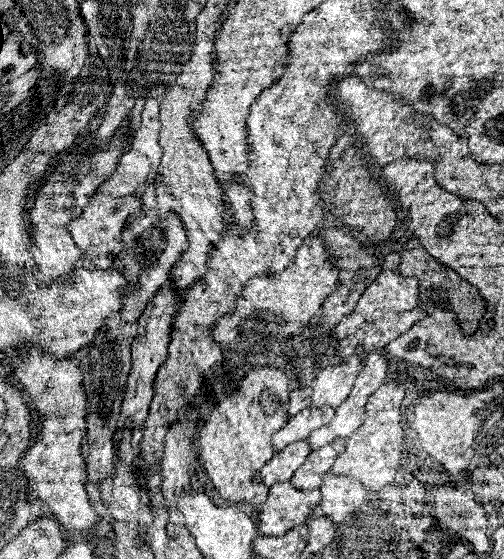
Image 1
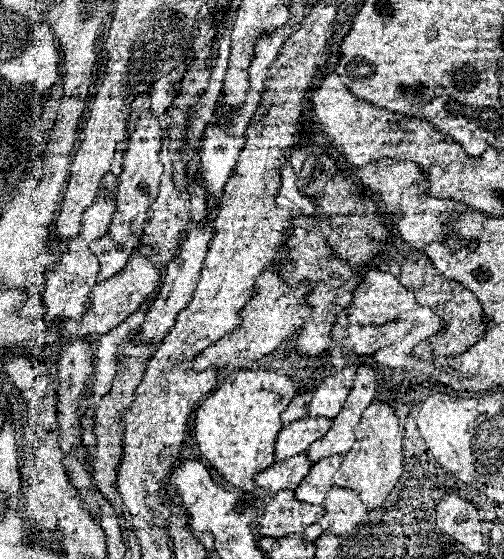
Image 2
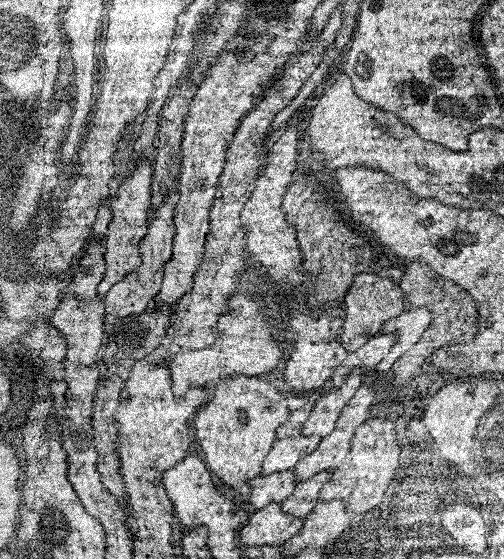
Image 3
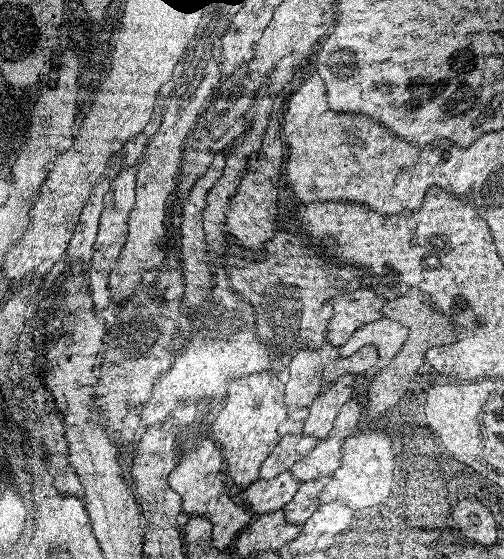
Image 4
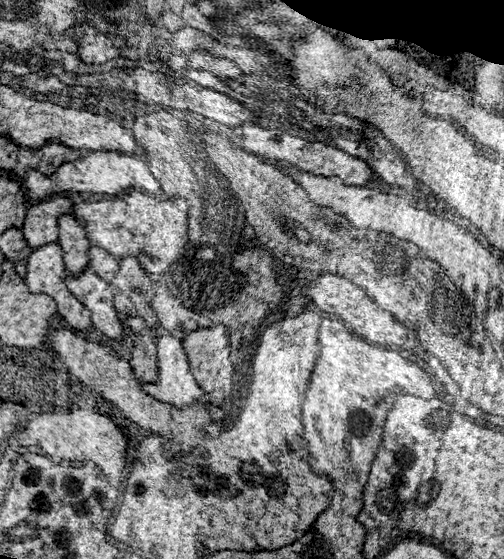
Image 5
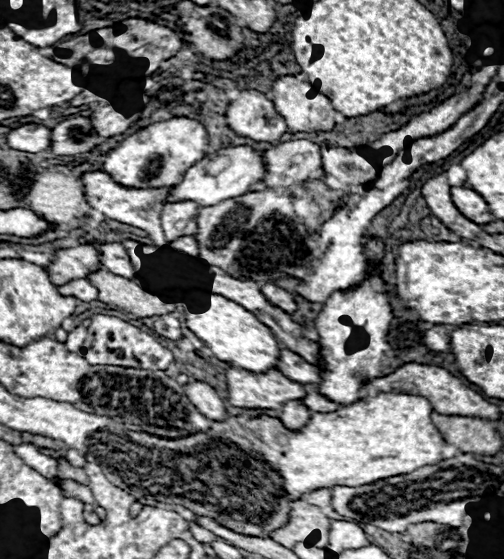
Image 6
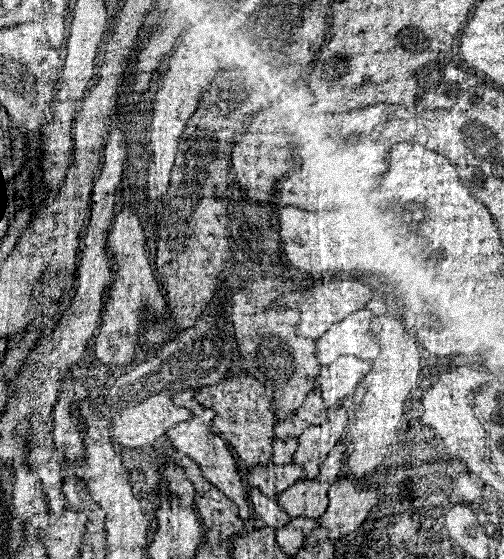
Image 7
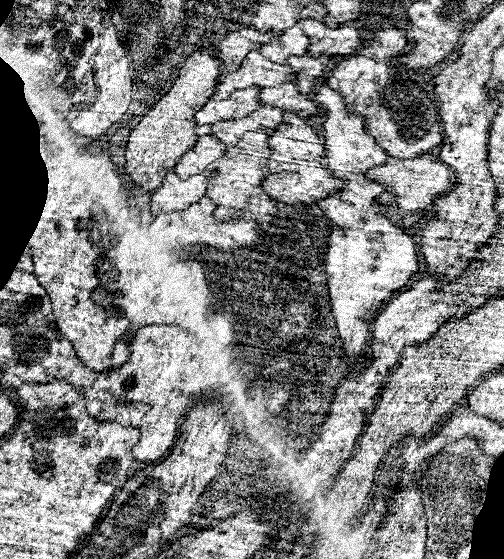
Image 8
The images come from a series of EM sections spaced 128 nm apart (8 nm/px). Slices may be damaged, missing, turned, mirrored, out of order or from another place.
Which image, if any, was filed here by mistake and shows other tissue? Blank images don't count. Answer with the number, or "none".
6

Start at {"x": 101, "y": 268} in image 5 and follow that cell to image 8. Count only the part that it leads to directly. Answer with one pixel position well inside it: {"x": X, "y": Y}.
{"x": 269, "y": 115}

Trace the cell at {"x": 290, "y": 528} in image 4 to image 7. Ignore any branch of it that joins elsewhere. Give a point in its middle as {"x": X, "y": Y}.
{"x": 263, "y": 548}

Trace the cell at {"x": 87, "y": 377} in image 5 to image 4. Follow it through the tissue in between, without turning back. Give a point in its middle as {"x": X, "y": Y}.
{"x": 429, "y": 330}

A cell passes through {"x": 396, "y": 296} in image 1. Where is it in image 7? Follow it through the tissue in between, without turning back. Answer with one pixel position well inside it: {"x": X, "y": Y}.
{"x": 328, "y": 303}

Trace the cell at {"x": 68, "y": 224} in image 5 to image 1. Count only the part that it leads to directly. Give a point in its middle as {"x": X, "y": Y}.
{"x": 299, "y": 428}

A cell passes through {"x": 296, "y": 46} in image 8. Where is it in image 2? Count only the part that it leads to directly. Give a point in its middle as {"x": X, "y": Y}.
{"x": 312, "y": 491}

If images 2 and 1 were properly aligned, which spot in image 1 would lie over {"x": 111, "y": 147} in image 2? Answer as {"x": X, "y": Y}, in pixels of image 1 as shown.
{"x": 113, "y": 136}

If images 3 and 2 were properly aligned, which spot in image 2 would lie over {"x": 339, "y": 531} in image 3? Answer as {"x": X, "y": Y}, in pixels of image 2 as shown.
{"x": 346, "y": 526}

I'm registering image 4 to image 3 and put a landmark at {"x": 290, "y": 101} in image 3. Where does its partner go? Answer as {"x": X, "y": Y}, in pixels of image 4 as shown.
{"x": 267, "y": 108}

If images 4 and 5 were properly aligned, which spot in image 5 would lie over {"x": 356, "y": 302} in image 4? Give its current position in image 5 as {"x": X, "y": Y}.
{"x": 218, "y": 384}

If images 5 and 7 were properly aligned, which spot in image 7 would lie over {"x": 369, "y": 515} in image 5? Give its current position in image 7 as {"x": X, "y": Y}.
{"x": 446, "y": 100}

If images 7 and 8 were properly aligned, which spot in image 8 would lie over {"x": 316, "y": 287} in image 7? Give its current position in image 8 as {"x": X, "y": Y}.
{"x": 177, "y": 247}

